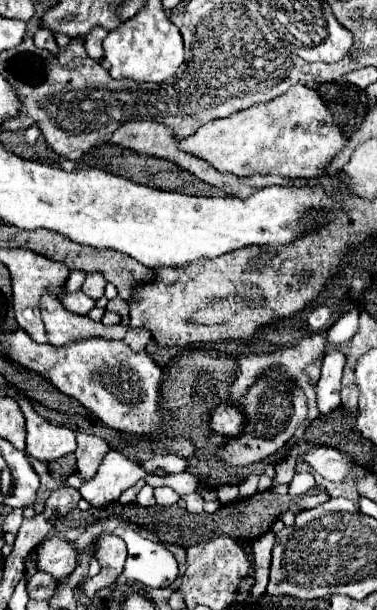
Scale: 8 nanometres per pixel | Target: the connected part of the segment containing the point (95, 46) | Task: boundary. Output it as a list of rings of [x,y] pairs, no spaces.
[[[94,26],[94,28],[86,34],[86,38],[84,38],[84,48],[86,48],[86,52],[88,52],[90,58],[102,60],[102,40],[106,38],[106,34],[108,34],[108,32],[106,32],[102,26]]]

